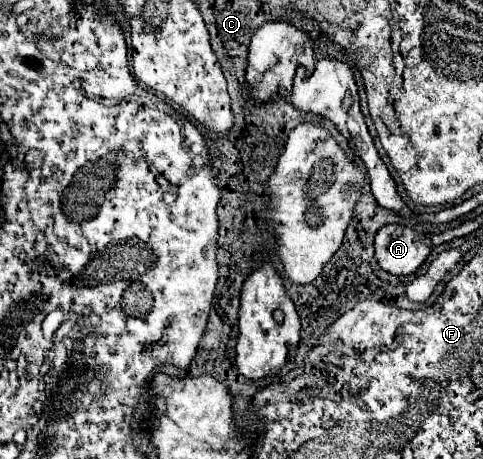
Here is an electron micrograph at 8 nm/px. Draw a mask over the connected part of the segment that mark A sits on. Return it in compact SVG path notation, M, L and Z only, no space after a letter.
M383 225L375 235L375 259L381 269L393 275L415 273L431 249L433 243L429 239L423 239L421 233L405 225Z

